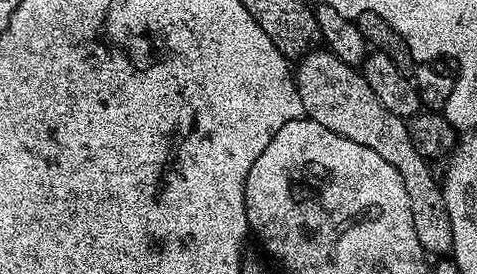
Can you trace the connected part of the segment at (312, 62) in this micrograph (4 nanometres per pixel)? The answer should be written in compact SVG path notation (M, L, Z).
M315 50L297 61L296 83L301 111L309 119L320 122L320 126L328 126L328 130L344 138L352 138L352 142L360 142L360 146L368 146L368 150L376 150L380 158L385 158L390 165L396 166L396 171L400 173L400 178L404 178L404 186L408 189L408 202L412 202L412 226L416 226L416 238L420 238L422 249L434 258L453 253L452 218L448 214L439 177L430 169L428 162L420 158L420 150L416 150L412 142L407 121L392 114L392 110L388 110L388 106L384 106L384 102L380 102L380 98L372 94L372 86L368 86L361 71L353 64L340 62L340 58L336 58L329 50Z

